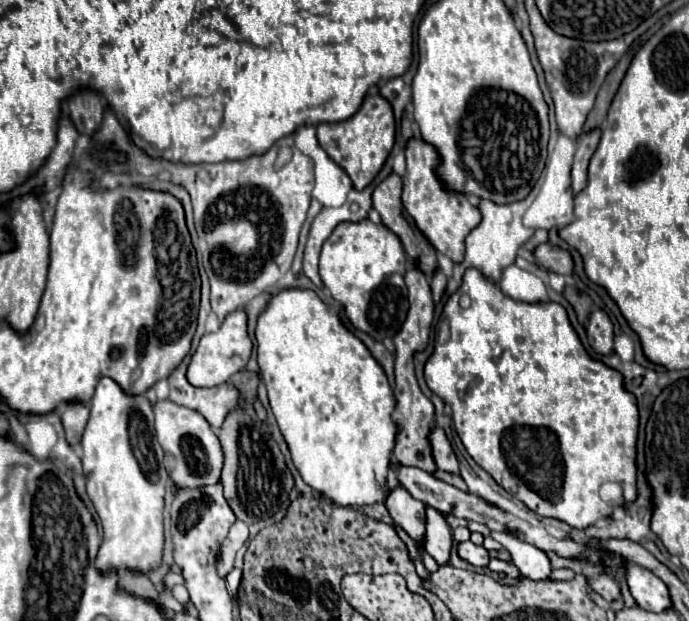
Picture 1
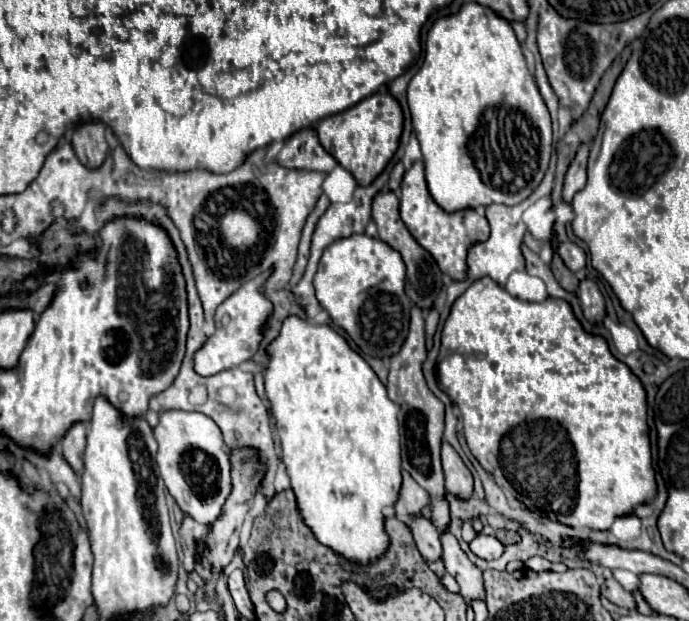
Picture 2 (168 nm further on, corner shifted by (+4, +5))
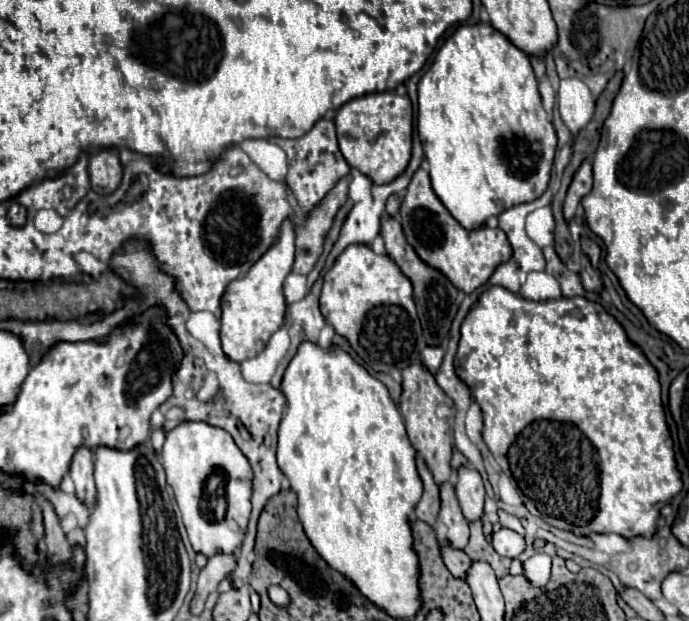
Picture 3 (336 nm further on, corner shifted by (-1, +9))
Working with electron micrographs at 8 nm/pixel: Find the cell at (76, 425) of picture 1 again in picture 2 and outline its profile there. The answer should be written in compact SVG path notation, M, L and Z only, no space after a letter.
M77 422L69 428L65 438L61 440L61 454L67 460L67 464L75 470L79 476L83 472L83 452L85 452L85 432L87 426L83 422Z

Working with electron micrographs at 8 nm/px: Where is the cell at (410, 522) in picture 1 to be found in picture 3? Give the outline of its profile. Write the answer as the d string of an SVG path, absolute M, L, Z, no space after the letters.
M442 542L440 544L440 550L442 550L442 560L446 562L446 568L452 572L452 576L464 580L466 570L470 566L470 558L462 550L452 548L450 542Z

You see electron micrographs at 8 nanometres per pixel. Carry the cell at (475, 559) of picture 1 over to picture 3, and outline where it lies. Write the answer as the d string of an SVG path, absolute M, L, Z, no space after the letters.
M498 528L496 532L492 532L492 548L494 548L500 556L516 558L516 556L520 556L522 550L524 550L524 538L522 538L520 534L516 534L514 530Z

